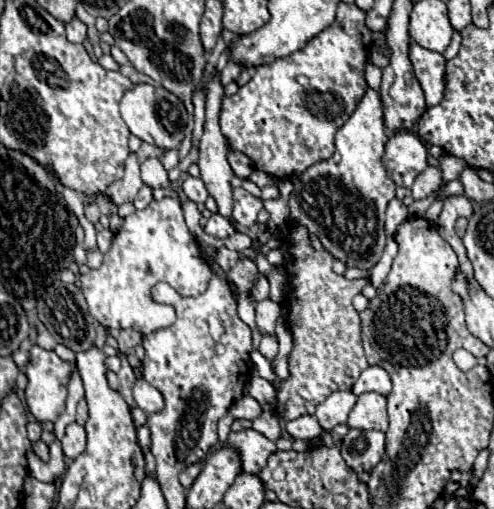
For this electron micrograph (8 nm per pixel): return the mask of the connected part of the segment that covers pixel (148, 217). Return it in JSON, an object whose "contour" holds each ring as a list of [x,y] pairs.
{"contour":[[[165,196],[159,202],[151,202],[145,210],[137,210],[131,216],[123,220],[123,226],[113,238],[111,250],[103,258],[103,266],[97,270],[91,270],[87,274],[81,274],[81,288],[85,294],[85,300],[89,304],[89,312],[107,328],[135,328],[143,336],[151,334],[153,330],[159,328],[169,328],[176,320],[176,313],[171,311],[171,306],[162,306],[151,302],[151,288],[157,282],[167,282],[171,284],[181,296],[199,296],[207,290],[207,284],[211,280],[213,272],[207,266],[207,262],[201,258],[199,244],[195,236],[189,232],[183,220],[183,208],[179,198]]]}

